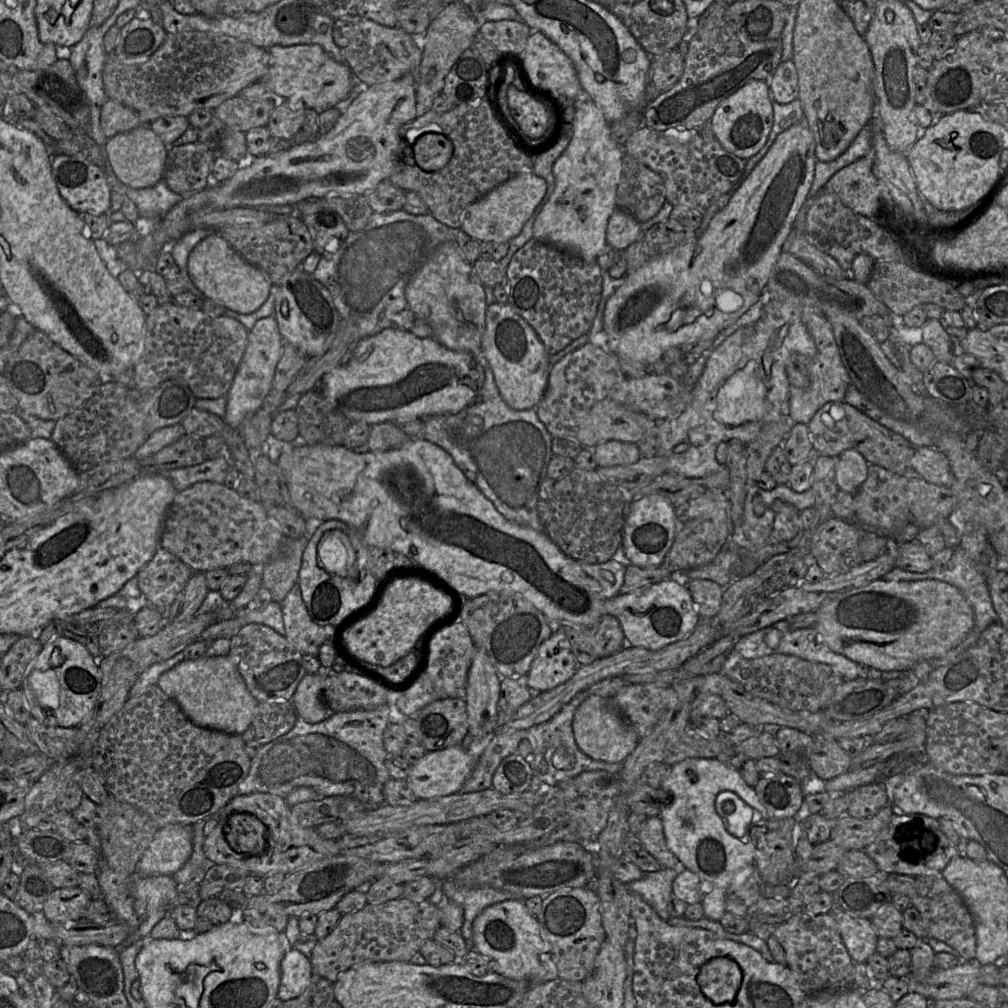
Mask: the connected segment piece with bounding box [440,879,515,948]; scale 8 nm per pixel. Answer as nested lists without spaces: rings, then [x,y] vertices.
[[[452,879],[440,881],[440,884],[445,897],[463,908],[463,925],[459,932],[469,948],[472,947],[472,925],[475,918],[492,904],[515,899],[515,895],[507,891],[490,887],[463,887]]]

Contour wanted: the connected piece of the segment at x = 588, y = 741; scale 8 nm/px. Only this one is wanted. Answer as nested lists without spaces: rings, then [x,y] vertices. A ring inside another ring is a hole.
[[[589,695],[578,707],[573,719],[573,732],[578,747],[592,759],[607,763],[624,762],[640,738],[632,725],[613,707],[611,698]]]

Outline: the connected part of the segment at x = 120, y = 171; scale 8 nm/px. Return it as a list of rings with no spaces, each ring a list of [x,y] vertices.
[[[150,125],[117,134],[105,145],[107,160],[120,182],[133,189],[149,188],[163,180],[168,148]]]

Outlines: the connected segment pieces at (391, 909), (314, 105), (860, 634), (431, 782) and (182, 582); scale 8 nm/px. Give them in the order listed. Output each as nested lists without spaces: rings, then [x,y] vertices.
[[[400,897],[380,904],[367,903],[359,911],[342,915],[335,929],[316,941],[309,958],[312,974],[335,983],[341,973],[358,964],[409,962],[440,925],[439,909],[429,900],[414,902]]]
[[[318,44],[274,45],[268,53],[268,72],[261,81],[277,99],[287,99],[289,103],[320,113],[345,101],[355,86],[350,67],[335,61]]]
[[[878,579],[865,586],[826,599],[820,607],[815,610],[815,612],[817,615],[817,621],[814,628],[817,630],[819,638],[823,643],[825,643],[835,653],[841,654],[860,665],[881,671],[898,670],[904,672],[913,669],[918,662],[940,658],[948,651],[958,646],[966,638],[974,625],[973,609],[963,593],[956,586],[935,579],[917,581],[884,581],[883,579]]]
[[[462,745],[426,752],[419,761],[410,767],[406,782],[418,800],[456,794],[471,775],[476,763],[477,758]]]
[[[158,547],[154,557],[139,571],[138,587],[150,606],[168,610],[193,575],[192,569],[168,550]]]

